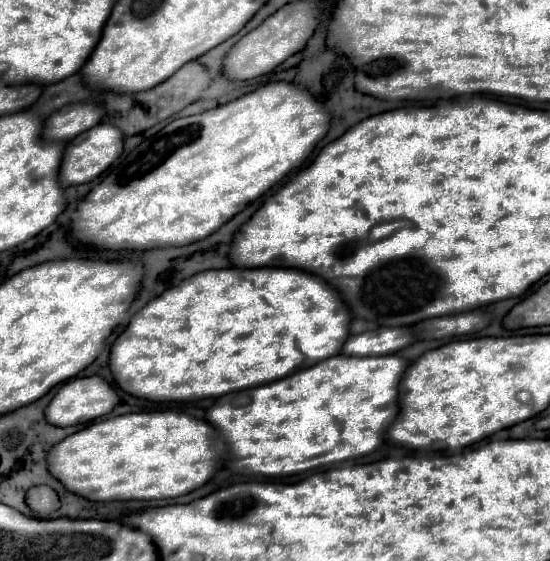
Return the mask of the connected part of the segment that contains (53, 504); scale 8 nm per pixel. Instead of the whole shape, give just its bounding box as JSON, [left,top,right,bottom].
[25,486,61,518]

